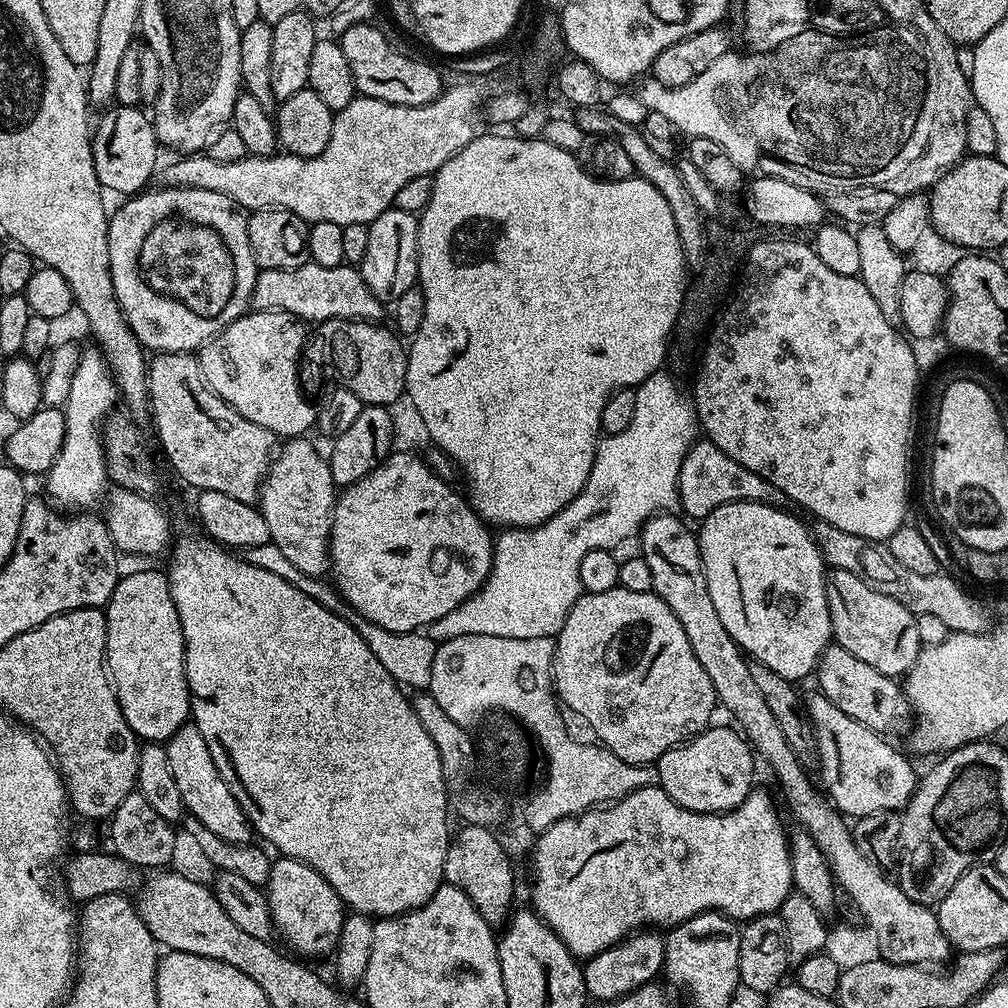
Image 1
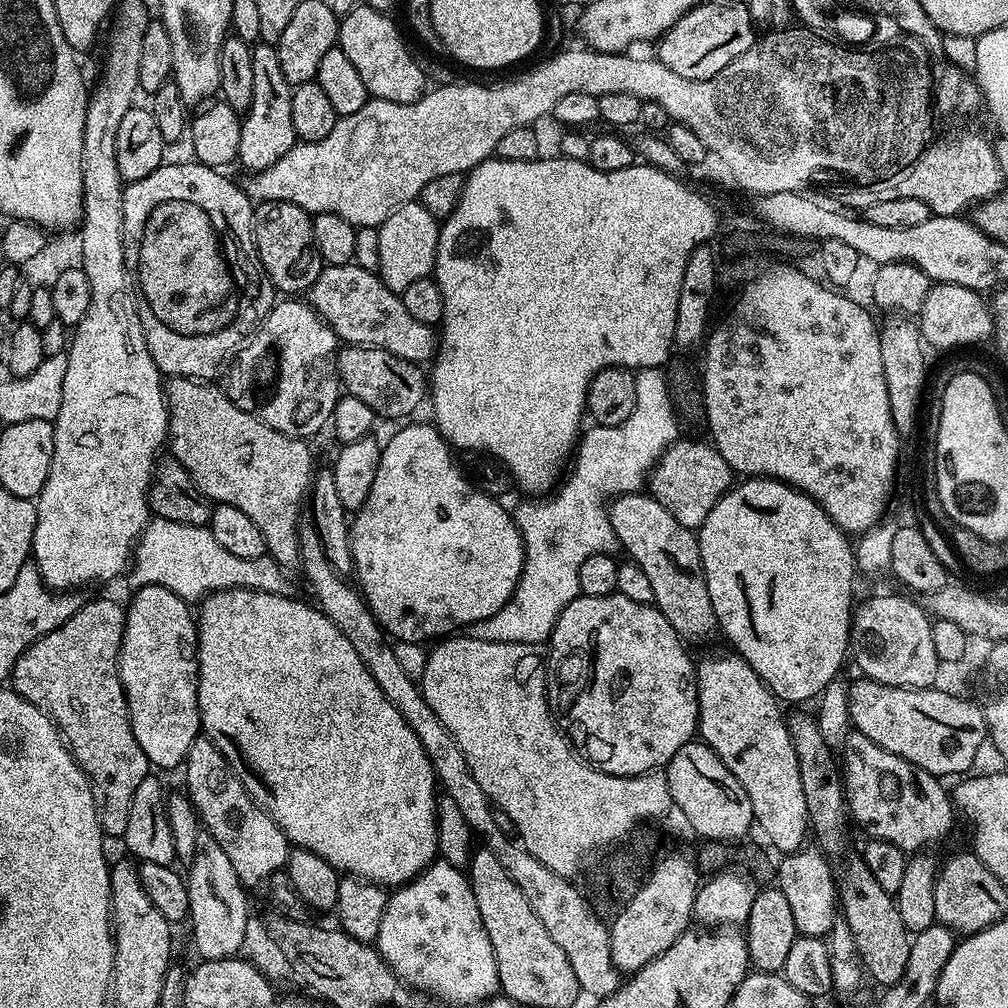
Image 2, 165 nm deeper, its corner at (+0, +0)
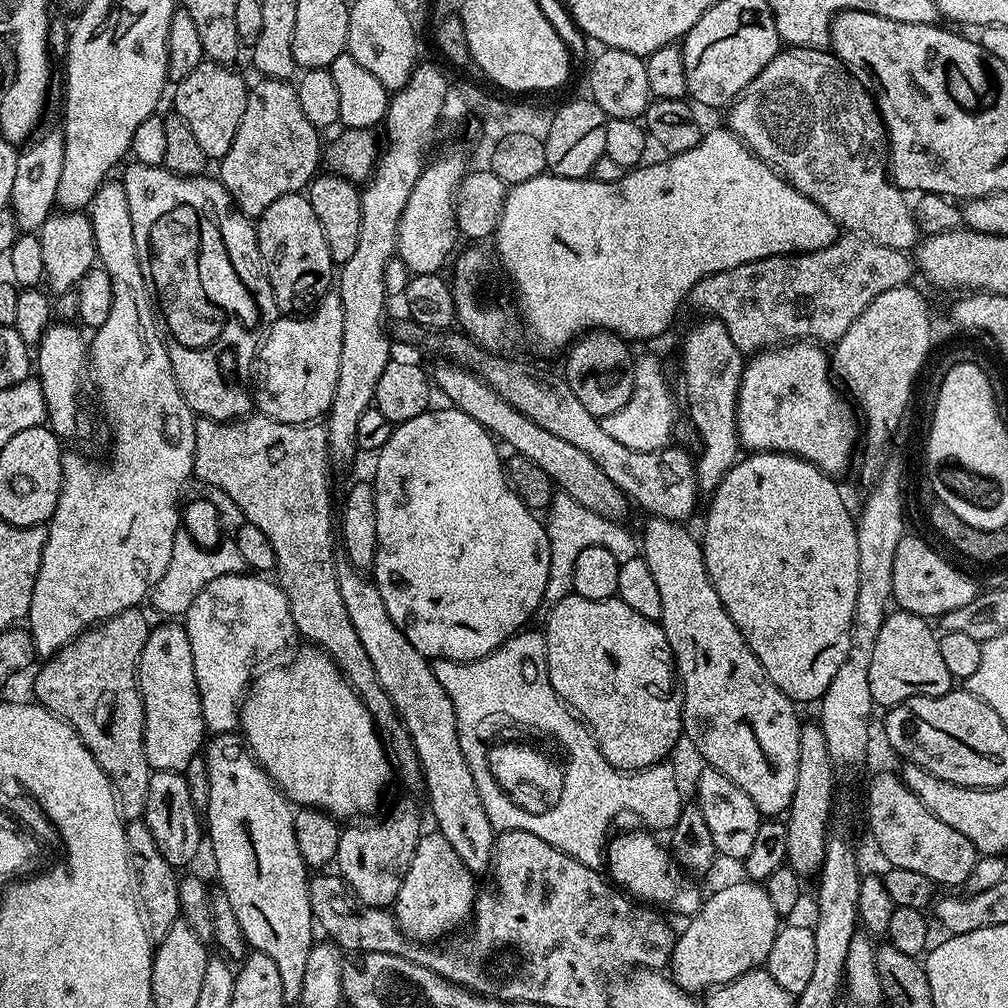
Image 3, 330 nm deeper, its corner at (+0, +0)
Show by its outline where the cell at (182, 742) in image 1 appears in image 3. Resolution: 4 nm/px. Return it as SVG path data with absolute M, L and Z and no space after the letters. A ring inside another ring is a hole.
M217 732L207 741L202 752L210 782L210 798L206 809L206 840L212 843L212 860L216 863L219 887L229 898L234 917L247 940L249 949L274 958L282 977L285 1005L294 1006L302 994L302 978L306 978L306 958L314 943L314 921L310 910L308 882L310 869L298 854L298 838L294 830L294 808L280 787L271 780L239 735Z

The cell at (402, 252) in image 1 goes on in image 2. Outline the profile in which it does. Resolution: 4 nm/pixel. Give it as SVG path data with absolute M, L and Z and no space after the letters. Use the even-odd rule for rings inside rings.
M419 202L403 204L380 225L378 251L382 262L378 275L387 288L401 293L406 290L406 286L418 282L418 278L433 275L440 225L441 221L436 220L434 214L430 214L430 210L426 210L426 206L422 206Z

